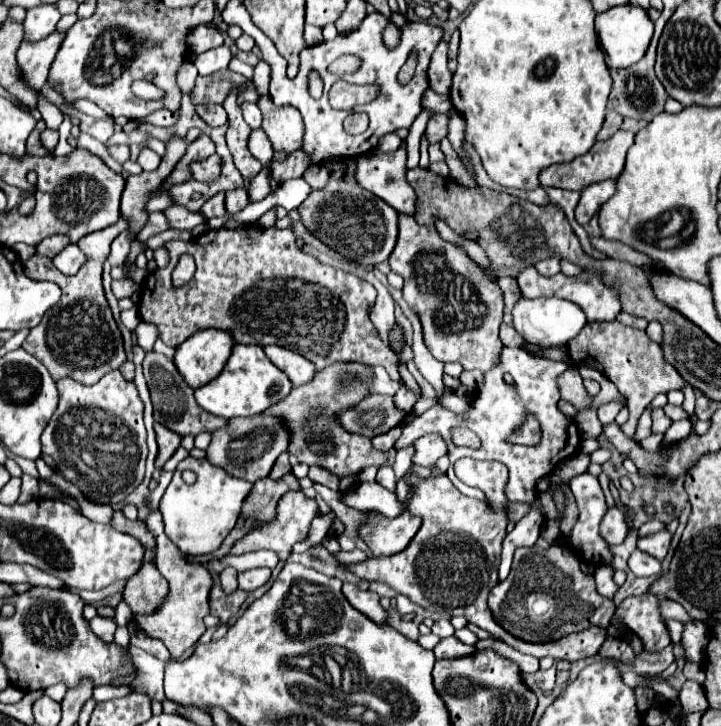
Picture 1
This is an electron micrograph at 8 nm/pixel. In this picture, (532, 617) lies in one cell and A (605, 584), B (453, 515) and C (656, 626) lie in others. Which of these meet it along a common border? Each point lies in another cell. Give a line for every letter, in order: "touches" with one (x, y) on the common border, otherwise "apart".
A: touches (597, 591)
B: touches (523, 639)
C: touches (613, 614)

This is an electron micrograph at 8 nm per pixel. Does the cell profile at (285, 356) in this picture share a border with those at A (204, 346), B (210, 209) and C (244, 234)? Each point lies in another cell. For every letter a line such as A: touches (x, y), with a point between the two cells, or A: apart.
A: apart
B: apart
C: touches (294, 351)

